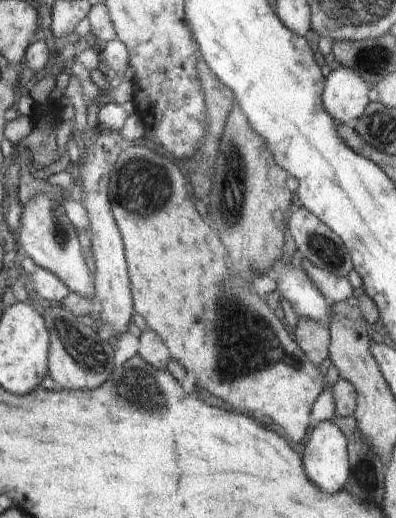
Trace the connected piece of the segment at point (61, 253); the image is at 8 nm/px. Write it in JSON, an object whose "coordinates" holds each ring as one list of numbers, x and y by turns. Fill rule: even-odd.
{"coordinates":[[47,192,39,193,23,205,20,226,17,231,17,243,21,255,31,258,37,266,54,272,70,289,95,300,93,275,88,271,81,254,78,231,67,218,60,197]]}

